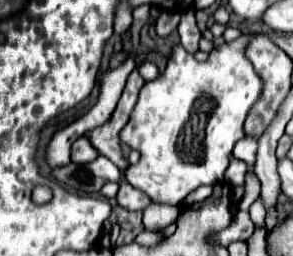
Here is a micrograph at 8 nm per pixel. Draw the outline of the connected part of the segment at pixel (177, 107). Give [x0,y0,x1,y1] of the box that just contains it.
[121,35,263,205]

